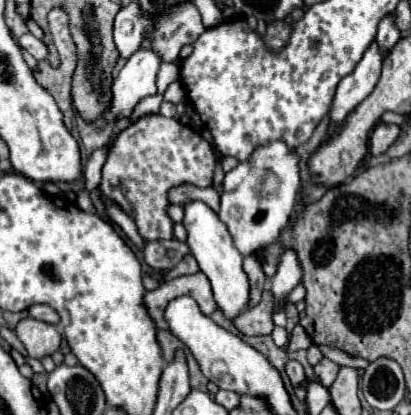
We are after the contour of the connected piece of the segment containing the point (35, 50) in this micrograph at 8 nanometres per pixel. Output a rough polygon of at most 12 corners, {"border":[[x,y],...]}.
{"border":[[30,32],[18,42],[36,60],[46,60],[46,44]]}

